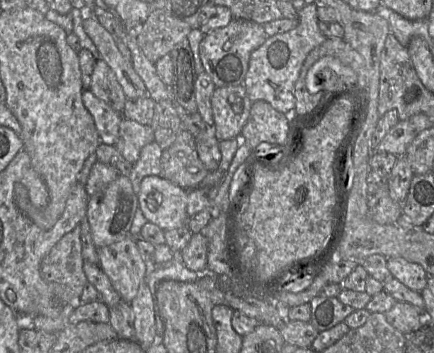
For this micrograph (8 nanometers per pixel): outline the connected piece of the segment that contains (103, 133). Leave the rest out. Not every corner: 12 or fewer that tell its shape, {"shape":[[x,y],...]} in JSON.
{"shape":[[83,90],[100,142],[117,142],[122,113]]}

